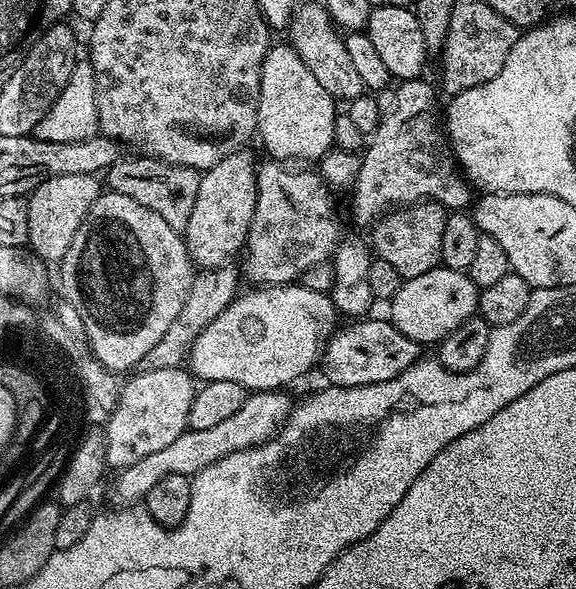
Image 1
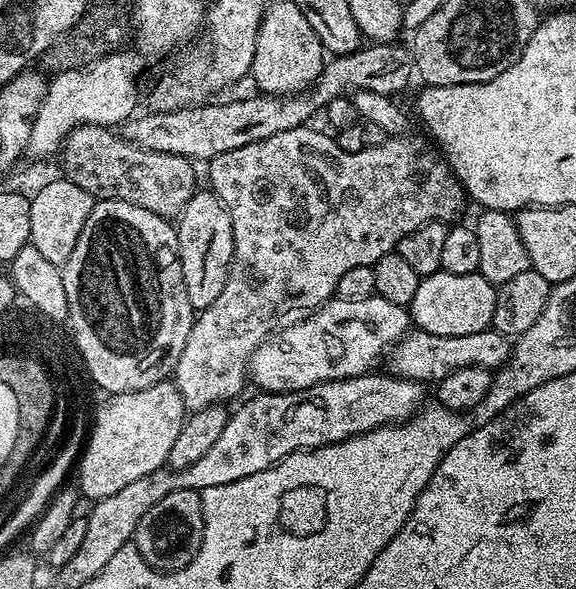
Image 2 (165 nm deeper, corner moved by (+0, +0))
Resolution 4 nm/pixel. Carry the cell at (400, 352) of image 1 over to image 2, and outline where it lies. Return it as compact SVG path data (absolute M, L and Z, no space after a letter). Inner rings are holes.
M419 330L409 331L408 335L393 344L386 353L387 375L403 380L415 380L425 386L435 385L446 374L463 368L487 368L499 370L509 363L513 341L500 332L489 330L478 334L430 334Z

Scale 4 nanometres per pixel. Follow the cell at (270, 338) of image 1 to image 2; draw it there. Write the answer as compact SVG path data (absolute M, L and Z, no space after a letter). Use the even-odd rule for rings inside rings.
M378 295L371 296L370 298L361 298L359 302L346 302L345 300L331 299L327 304L320 305L315 309L310 316L305 320L300 320L297 324L292 324L280 337L277 335L275 338L269 338L263 344L258 346L258 350L254 350L254 354L250 358L250 380L254 385L257 384L257 389L260 392L297 392L298 390L306 390L315 384L322 382L330 382L331 380L345 380L351 376L366 376L369 372L377 367L376 363L385 359L386 353L393 344L396 344L402 337L408 335L410 331L410 312L407 307L402 305L394 305L393 302L388 302L386 298Z

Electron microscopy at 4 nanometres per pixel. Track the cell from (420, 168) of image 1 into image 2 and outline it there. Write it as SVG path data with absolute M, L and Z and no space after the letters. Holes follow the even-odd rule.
M313 126L295 128L294 130L282 130L282 134L274 134L271 138L262 138L262 142L250 142L246 146L238 146L238 150L226 150L226 154L218 154L214 159L207 161L208 180L211 191L226 206L230 214L230 222L234 230L234 254L232 255L232 268L226 278L226 286L210 306L199 309L198 315L192 321L192 329L186 338L186 346L178 358L174 369L174 383L178 394L182 394L182 402L188 412L197 412L206 406L224 404L232 400L247 385L250 380L250 358L254 350L263 344L265 340L273 335L272 327L276 319L283 312L296 312L299 308L315 310L322 304L327 304L336 295L338 278L346 274L346 270L354 270L354 266L374 265L383 255L393 251L396 243L406 234L418 230L418 226L426 226L435 220L451 221L451 216L456 216L464 208L466 193L459 180L455 179L447 160L439 151L431 147L420 149L414 141L409 138L390 138L384 145L376 147L364 147L357 152L342 150L338 146L335 135L327 131L319 132Z

